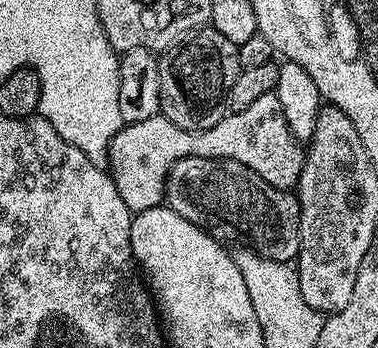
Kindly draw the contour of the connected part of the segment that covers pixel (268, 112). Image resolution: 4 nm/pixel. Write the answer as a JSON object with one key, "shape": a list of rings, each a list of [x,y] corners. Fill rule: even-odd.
{"shape":[[[272,92],[262,95],[244,111],[226,112],[225,117],[210,129],[184,129],[160,115],[139,123],[124,124],[109,144],[107,169],[123,203],[130,213],[135,214],[164,202],[169,168],[184,157],[243,163],[243,167],[255,171],[255,175],[271,183],[271,187],[289,191],[301,177],[305,154],[302,142],[296,141],[287,127],[287,119],[283,115],[283,107],[279,107],[276,92]]]}

